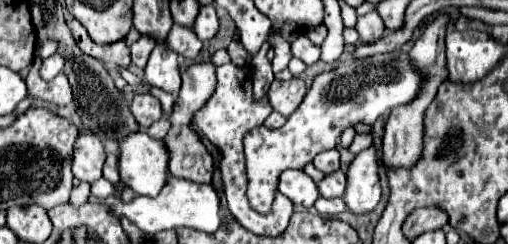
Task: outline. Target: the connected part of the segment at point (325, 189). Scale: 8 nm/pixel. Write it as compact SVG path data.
M337 170L333 174L327 174L321 182L319 182L319 194L323 198L337 198L345 194L345 184L347 184L347 176Z

